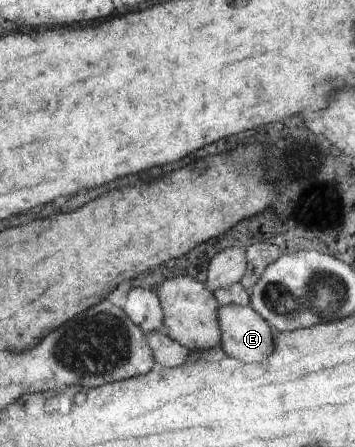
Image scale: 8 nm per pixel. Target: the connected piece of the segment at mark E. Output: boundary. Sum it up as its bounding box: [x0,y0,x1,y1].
[221,306,277,363]

